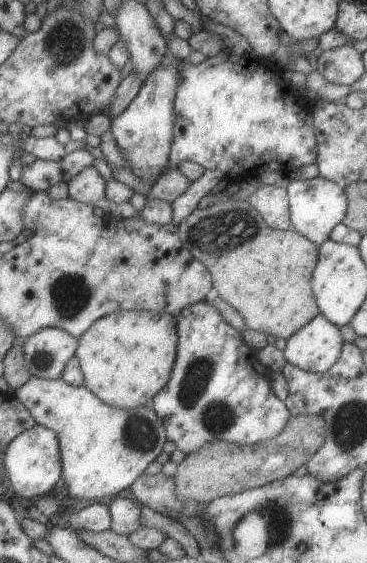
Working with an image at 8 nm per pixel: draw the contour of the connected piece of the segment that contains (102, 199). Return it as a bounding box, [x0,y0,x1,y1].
[68,166,112,210]

